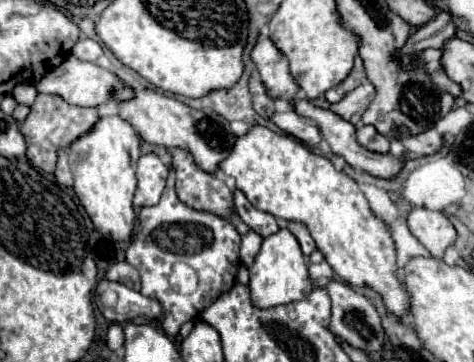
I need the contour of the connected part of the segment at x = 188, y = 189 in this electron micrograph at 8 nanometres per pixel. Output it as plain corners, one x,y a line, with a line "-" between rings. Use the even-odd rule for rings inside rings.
171,149
171,167
177,173
177,195
185,205
231,217
241,235
249,231
249,227
231,213
231,189
215,173
199,169
187,149

